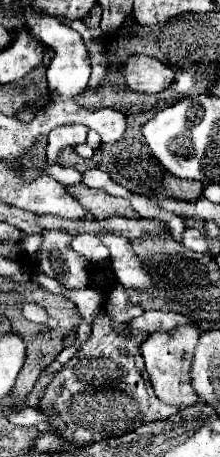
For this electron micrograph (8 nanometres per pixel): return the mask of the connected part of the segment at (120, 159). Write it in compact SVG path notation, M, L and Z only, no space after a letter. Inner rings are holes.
M143 112L143 114L133 114L127 116L127 130L125 136L119 142L113 144L101 144L95 150L95 156L91 160L87 160L87 168L99 168L103 172L107 172L117 184L125 186L127 190L135 192L135 194L145 194L145 196L163 196L163 198L175 198L175 200L197 200L203 194L203 182L195 182L195 180L183 180L177 178L173 174L169 174L159 162L157 158L151 156L151 152L147 150L147 142L141 134L141 126L149 120L151 112Z

